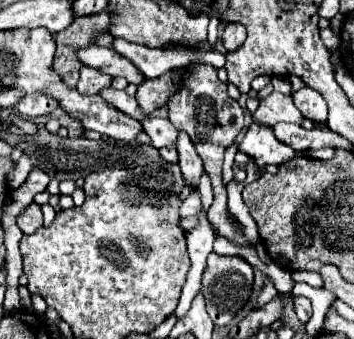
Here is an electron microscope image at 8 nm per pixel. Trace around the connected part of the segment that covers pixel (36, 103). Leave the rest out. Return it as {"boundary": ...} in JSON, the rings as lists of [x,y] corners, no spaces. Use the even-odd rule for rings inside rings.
{"boundary":[[[33,92],[31,96],[25,96],[25,98],[21,100],[21,104],[17,106],[17,110],[19,110],[23,116],[35,118],[35,116],[51,114],[57,106],[59,106],[59,100],[53,98],[51,94],[45,94],[45,92]]]}

